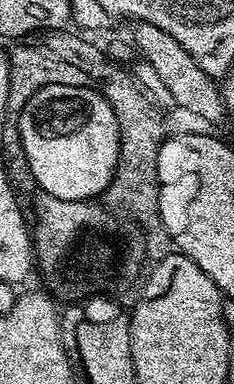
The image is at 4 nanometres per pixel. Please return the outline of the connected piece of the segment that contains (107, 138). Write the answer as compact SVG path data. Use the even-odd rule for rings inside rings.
M45 85L45 89L33 93L33 97L29 97L29 101L23 106L23 111L19 115L19 140L23 146L24 160L31 170L31 178L34 186L36 188L39 186L38 190L42 194L61 199L93 199L96 195L106 190L108 185L111 184L111 178L115 175L115 166L119 160L119 126L117 125L117 117L113 113L106 95L100 95L94 86Z

